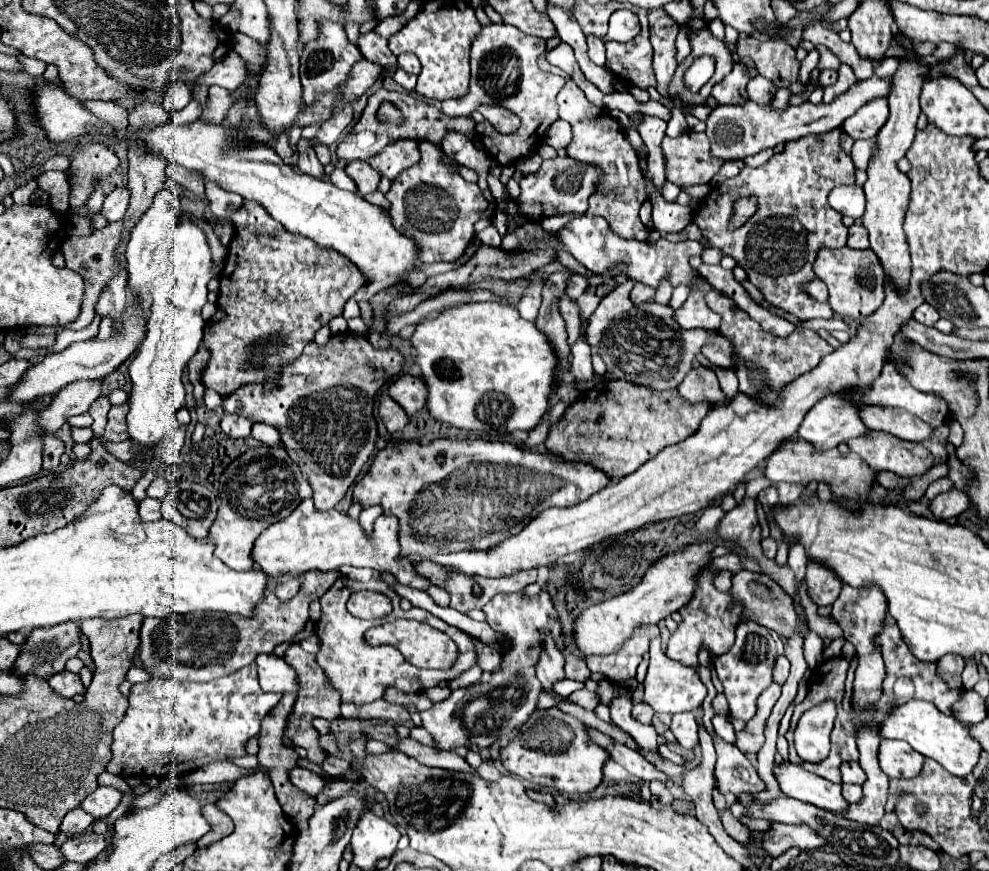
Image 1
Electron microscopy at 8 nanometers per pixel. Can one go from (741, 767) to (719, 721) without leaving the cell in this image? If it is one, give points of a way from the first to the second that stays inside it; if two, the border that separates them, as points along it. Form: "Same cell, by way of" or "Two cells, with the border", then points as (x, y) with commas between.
Two cells, with the border (716, 733), (719, 737), (722, 737), (726, 742), (735, 745)

